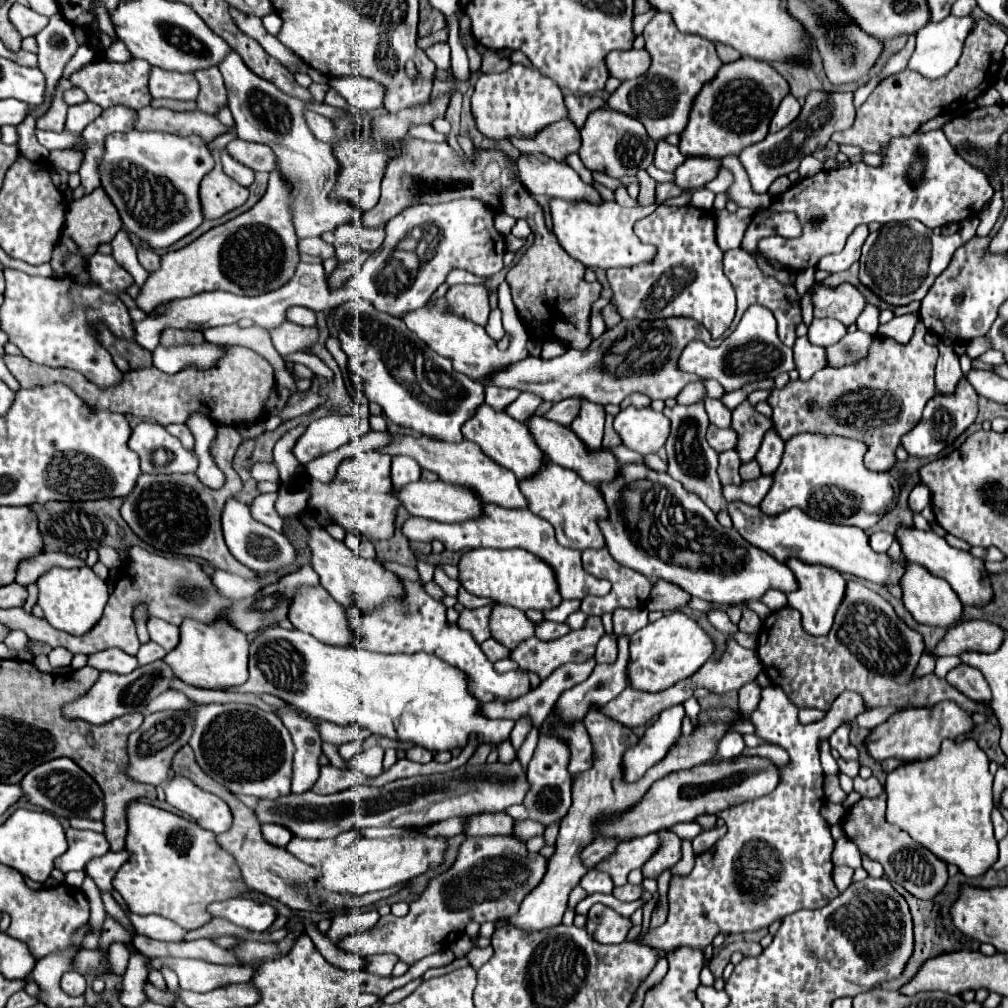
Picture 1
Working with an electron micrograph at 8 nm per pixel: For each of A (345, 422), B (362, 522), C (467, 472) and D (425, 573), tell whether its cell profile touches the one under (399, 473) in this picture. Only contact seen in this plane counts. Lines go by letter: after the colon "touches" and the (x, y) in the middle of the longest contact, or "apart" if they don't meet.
A: apart
B: touches (390, 473)
C: touches (410, 457)
D: apart

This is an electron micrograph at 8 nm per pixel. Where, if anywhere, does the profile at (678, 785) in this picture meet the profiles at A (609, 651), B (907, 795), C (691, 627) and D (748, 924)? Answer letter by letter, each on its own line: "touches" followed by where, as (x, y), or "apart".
A: apart
B: apart
C: apart
D: touches (758, 797)

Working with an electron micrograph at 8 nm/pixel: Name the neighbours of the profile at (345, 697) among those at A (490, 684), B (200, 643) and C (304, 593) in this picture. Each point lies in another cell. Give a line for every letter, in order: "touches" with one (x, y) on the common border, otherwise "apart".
A: touches (425, 653)
B: touches (247, 665)
C: touches (319, 640)

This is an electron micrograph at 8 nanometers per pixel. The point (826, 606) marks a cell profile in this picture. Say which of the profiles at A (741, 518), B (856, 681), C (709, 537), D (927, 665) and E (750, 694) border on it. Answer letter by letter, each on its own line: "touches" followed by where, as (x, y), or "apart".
A: touches (815, 563)
B: touches (833, 616)
C: touches (794, 578)
D: apart
E: apart

